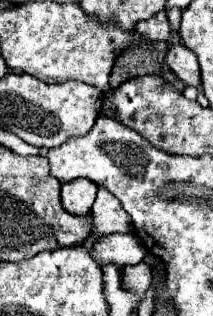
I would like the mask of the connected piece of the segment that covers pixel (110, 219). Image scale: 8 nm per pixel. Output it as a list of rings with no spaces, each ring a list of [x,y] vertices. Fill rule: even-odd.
[[[99,188],[97,200],[91,208],[91,218],[93,218],[91,234],[89,234],[91,240],[113,234],[113,232],[131,232],[133,230],[129,214],[121,208],[119,200],[113,194],[105,192],[105,188]]]

